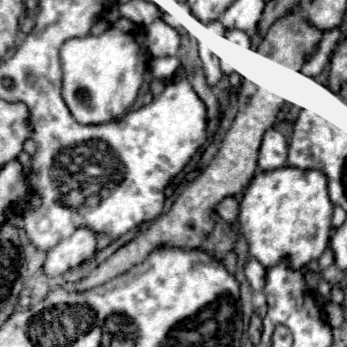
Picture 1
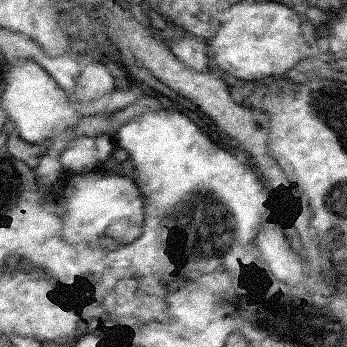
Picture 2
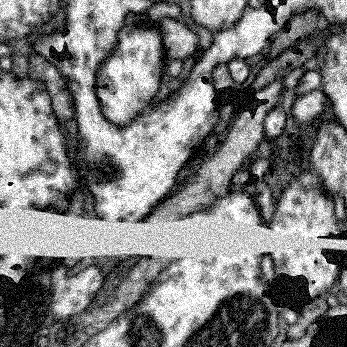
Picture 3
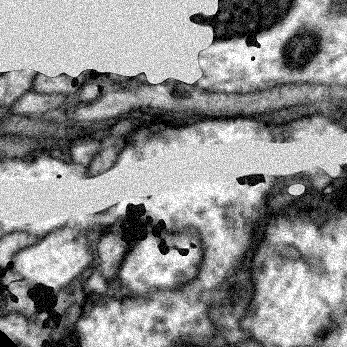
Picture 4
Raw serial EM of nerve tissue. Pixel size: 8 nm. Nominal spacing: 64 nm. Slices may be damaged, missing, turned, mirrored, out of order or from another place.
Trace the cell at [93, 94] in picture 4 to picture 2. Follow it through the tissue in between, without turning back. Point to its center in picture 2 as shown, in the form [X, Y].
[192, 52]

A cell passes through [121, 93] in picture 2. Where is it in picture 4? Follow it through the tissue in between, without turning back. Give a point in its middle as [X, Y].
[84, 149]

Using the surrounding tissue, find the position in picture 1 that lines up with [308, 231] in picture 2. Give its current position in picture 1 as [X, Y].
[87, 290]

